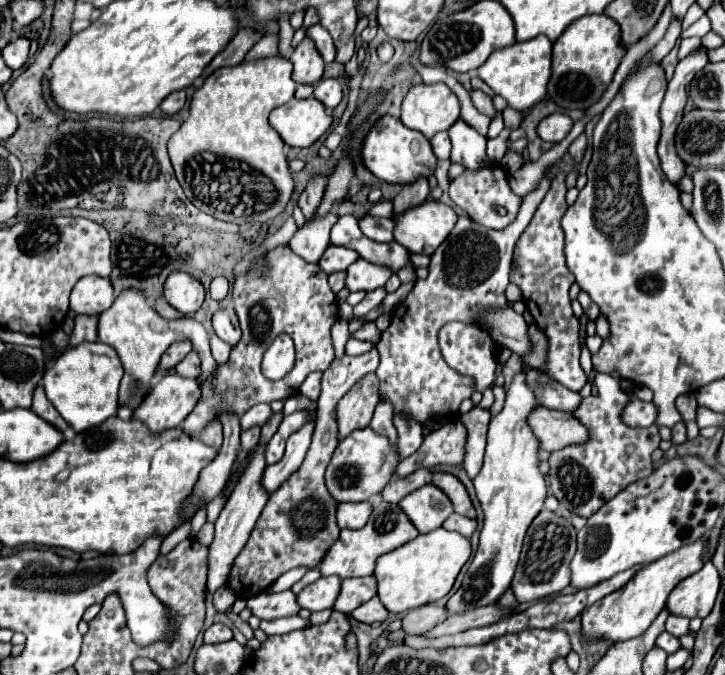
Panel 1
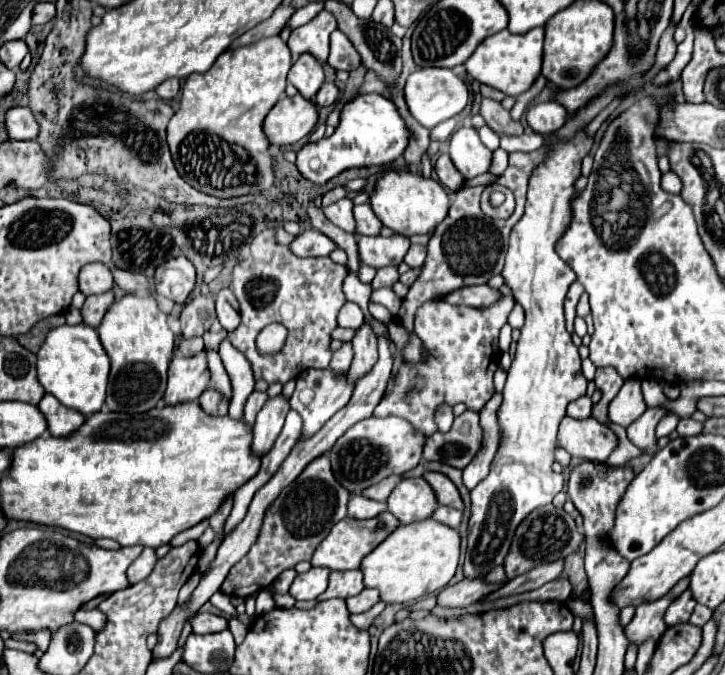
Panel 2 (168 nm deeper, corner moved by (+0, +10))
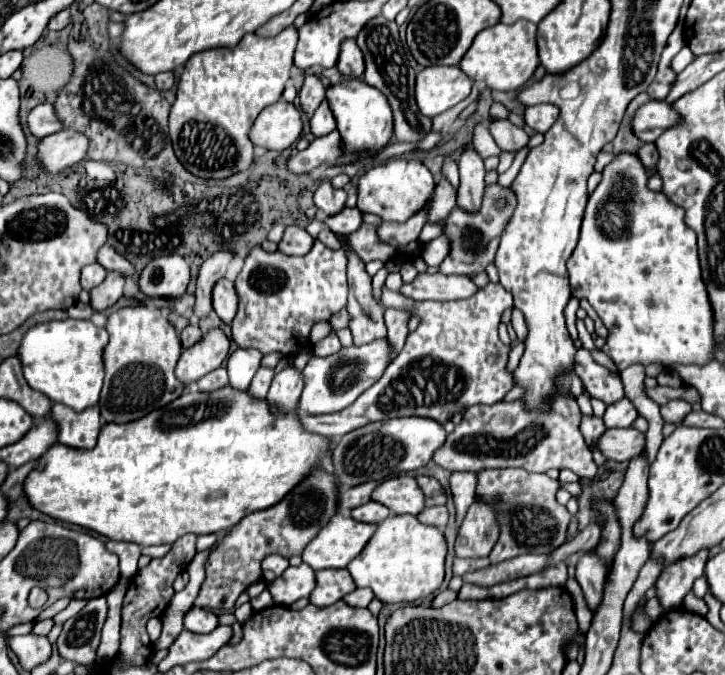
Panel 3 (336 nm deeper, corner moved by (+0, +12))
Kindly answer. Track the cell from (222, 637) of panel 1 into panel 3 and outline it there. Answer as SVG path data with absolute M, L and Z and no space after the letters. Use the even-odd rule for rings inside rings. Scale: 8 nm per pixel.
M190 608L190 612L186 612L184 616L184 628L190 632L212 632L218 626L218 618L212 610L206 608Z

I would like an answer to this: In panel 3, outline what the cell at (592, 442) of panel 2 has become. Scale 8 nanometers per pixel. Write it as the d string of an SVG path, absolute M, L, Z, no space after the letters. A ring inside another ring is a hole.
M632 426L622 430L606 430L602 440L598 440L598 448L602 448L602 454L610 460L630 462L644 452L646 436Z

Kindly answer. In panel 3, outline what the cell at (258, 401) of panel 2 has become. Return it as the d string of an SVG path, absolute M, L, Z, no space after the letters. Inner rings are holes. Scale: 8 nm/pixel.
M260 366L258 372L256 372L256 376L252 378L250 394L256 396L256 398L266 398L272 378L274 378L274 368L264 368L264 366Z

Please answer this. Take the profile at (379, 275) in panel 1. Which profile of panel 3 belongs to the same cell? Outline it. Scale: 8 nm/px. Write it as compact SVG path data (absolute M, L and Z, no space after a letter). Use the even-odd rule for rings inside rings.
M428 206L410 216L410 220L396 224L396 222L382 222L378 228L378 236L392 246L406 246L414 240L418 240L420 230L428 222Z

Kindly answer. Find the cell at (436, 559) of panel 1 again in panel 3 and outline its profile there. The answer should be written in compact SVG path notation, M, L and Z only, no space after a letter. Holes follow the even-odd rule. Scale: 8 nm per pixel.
M388 516L378 524L374 536L364 550L346 566L358 588L370 588L384 604L410 604L436 592L444 580L446 540L444 534L426 524L418 524L416 516Z

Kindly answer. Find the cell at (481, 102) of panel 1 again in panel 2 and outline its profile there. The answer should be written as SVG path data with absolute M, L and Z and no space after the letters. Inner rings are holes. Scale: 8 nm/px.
M482 98L482 106L480 106L480 114L484 116L486 124L498 132L498 136L502 134L523 134L524 126L520 122L512 122L510 112L506 108L502 108L500 102L492 100L492 98Z

